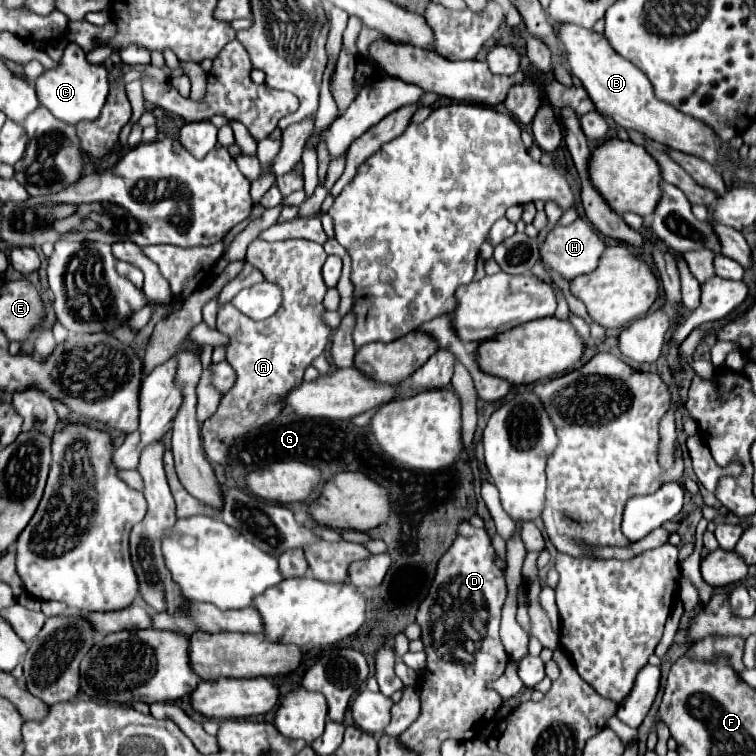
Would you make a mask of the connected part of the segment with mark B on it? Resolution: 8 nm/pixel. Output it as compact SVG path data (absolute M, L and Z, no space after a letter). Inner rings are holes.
M560 24L556 26L558 38L562 42L562 48L566 52L566 62L570 72L582 82L588 96L592 98L596 110L616 122L616 126L624 130L636 130L644 136L662 142L674 150L694 154L698 158L704 158L710 164L718 164L718 156L722 156L728 146L720 144L716 134L704 126L702 122L674 110L674 106L658 100L654 96L652 84L648 82L646 74L640 72L632 62L620 58L610 42L604 38L604 34L598 34L594 30L584 30L582 26L572 24Z

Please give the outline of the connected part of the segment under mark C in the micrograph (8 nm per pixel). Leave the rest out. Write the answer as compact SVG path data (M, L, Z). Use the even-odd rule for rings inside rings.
M70 42L64 48L64 54L58 62L56 68L44 70L36 80L34 80L34 88L38 94L38 100L42 106L46 106L52 114L56 114L56 118L64 120L66 124L78 124L82 120L96 120L100 116L100 110L106 102L108 96L108 78L106 78L106 68L104 66L96 66L90 64L86 60L84 50Z

